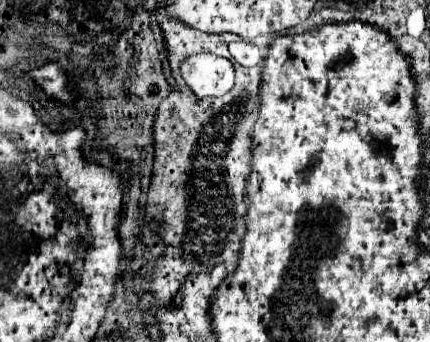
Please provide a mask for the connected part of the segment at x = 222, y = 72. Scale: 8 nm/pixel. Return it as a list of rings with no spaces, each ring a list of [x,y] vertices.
[[[194,54],[184,59],[182,75],[198,97],[224,95],[235,83],[231,61],[215,54]]]

